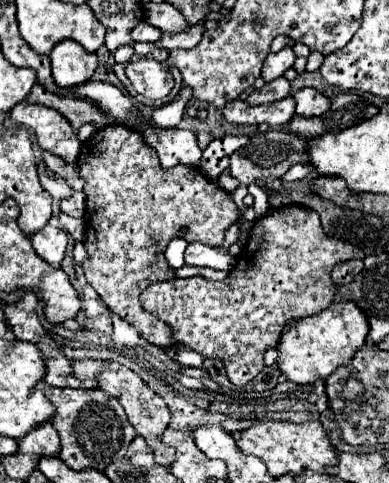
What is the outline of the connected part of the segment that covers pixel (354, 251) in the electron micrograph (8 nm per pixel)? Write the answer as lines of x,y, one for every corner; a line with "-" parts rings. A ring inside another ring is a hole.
284,205
280,209
270,209
264,217
254,221
248,233
248,241
238,253
236,265
232,267
226,281
206,281
204,277
160,281
146,287
140,295
140,301
146,311
156,315
172,329
172,339
176,343
198,351
204,357
220,359
226,367
228,379
236,387
244,387
262,371
264,351
278,343
284,323
316,315
330,307
338,291
338,285
330,277
332,269
338,263
364,257
364,251
360,251
352,243
326,237
320,227
320,217
314,209
300,205

